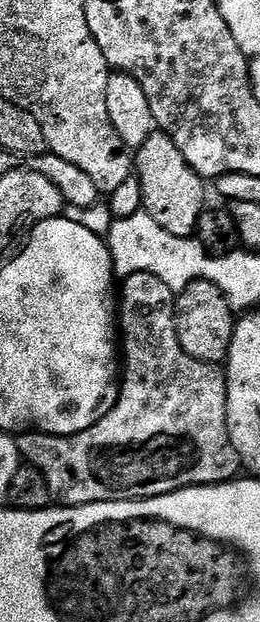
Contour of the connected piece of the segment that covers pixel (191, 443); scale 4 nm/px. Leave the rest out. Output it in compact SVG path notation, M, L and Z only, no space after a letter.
M139 272L133 276L126 278L123 285L125 288L120 288L119 291L119 339L123 344L123 378L120 380L121 394L117 397L117 404L111 409L111 413L107 413L107 417L100 419L95 425L91 425L91 429L87 429L83 433L75 433L74 435L66 435L64 437L58 437L55 435L45 435L41 431L26 431L16 436L17 448L21 454L22 460L28 466L39 469L39 473L43 473L43 477L47 477L47 485L51 489L54 500L58 504L67 507L82 507L88 503L114 503L115 501L135 501L136 499L154 499L160 495L170 495L176 491L182 491L188 487L214 487L217 483L228 483L242 474L243 468L241 466L241 458L239 453L235 449L235 445L231 445L231 433L229 432L229 426L227 425L227 381L225 380L225 372L216 363L204 363L203 361L195 361L195 357L191 357L184 349L179 345L179 337L177 336L177 317L175 314L175 292L167 287L163 281L157 277L152 276L151 273Z

